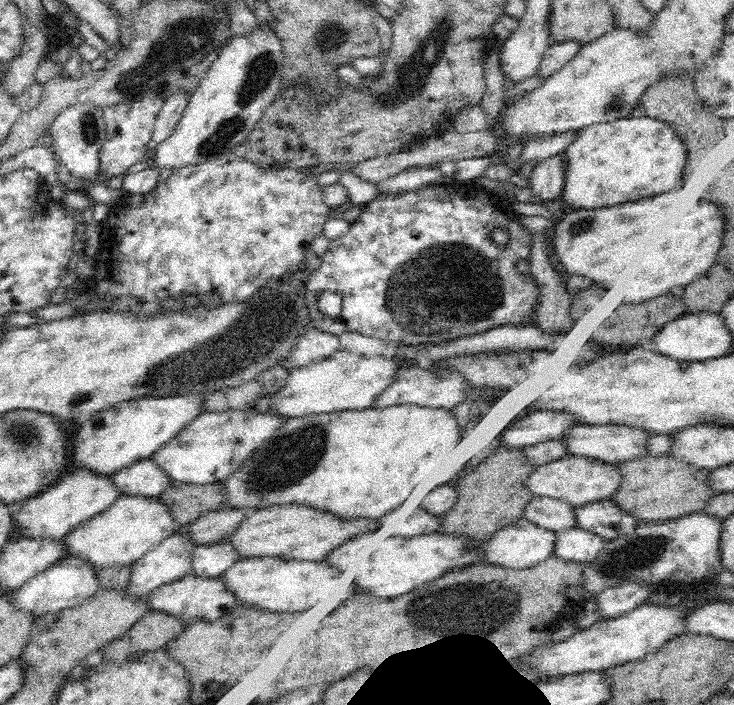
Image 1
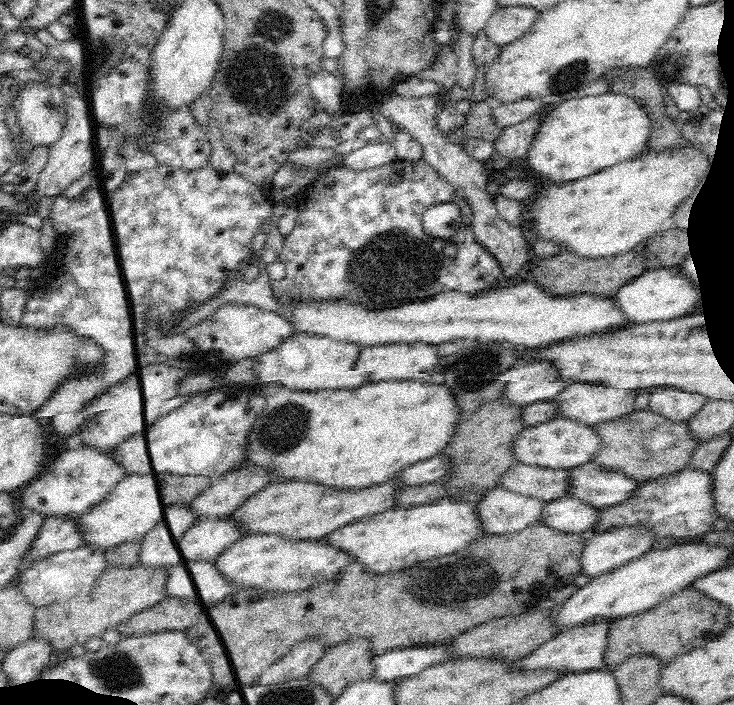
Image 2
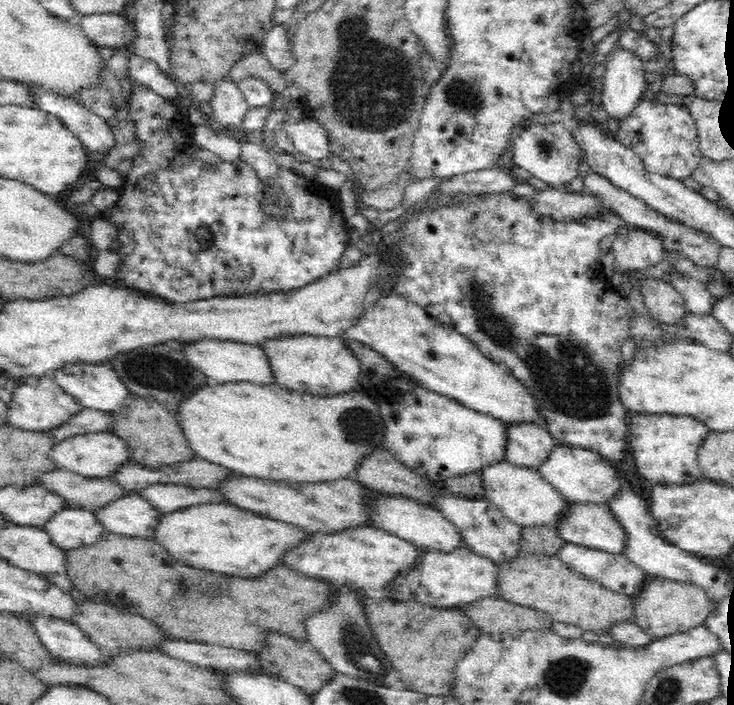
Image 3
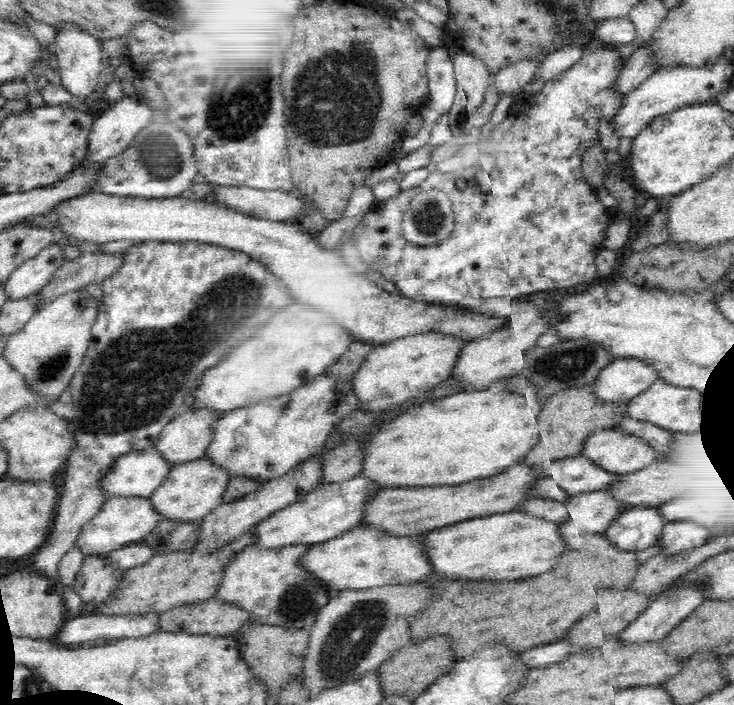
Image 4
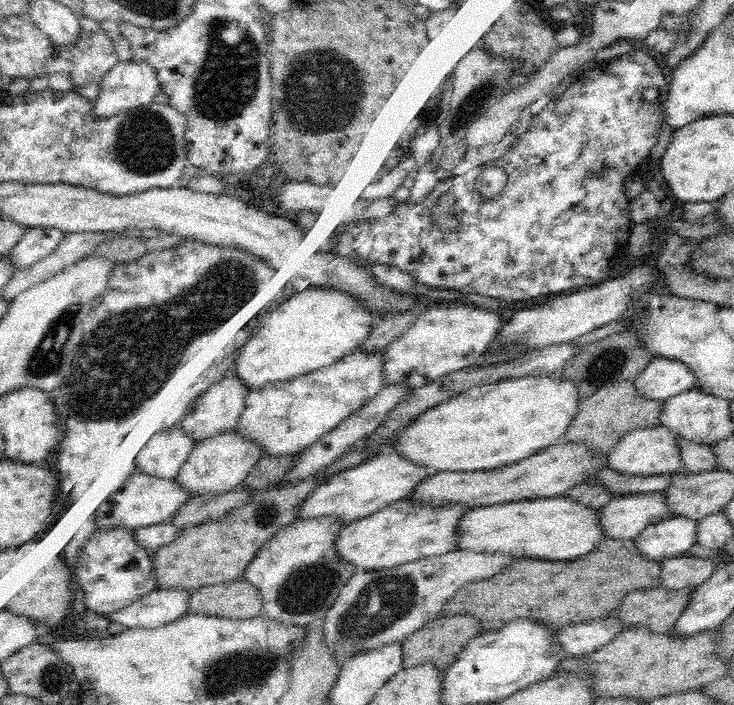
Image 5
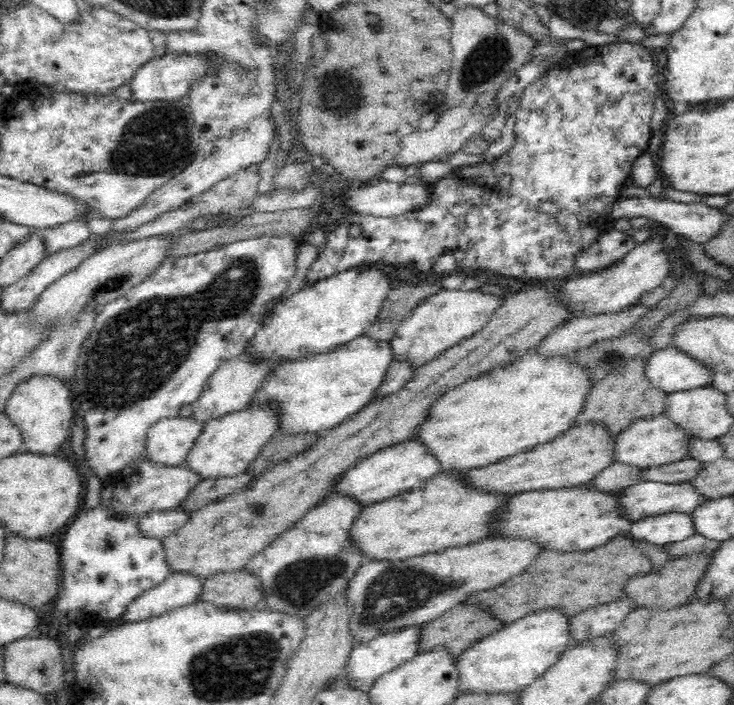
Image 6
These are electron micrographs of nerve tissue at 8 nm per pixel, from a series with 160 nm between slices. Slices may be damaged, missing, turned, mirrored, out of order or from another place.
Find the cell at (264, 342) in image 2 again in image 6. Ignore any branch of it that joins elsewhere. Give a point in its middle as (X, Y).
(339, 309)

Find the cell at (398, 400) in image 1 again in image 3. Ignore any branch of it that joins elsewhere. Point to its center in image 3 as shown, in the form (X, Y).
(220, 361)

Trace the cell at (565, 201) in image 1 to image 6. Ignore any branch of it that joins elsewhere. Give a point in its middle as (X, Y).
(713, 150)

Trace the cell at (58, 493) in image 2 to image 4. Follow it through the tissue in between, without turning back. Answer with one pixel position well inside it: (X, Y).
(138, 475)

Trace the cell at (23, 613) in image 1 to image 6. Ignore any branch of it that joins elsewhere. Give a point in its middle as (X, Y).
(30, 572)

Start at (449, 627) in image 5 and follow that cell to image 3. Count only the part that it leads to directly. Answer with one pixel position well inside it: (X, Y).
(294, 661)

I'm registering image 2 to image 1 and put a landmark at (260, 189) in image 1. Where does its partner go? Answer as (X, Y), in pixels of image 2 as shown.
(203, 190)

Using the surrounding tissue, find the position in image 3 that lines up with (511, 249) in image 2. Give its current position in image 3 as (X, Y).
(130, 262)

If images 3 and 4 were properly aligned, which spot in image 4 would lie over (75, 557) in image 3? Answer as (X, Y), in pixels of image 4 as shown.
(616, 561)

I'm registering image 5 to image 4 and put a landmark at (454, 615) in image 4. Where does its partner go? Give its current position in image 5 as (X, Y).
(458, 604)

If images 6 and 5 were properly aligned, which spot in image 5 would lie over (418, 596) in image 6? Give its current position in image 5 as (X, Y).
(424, 593)

